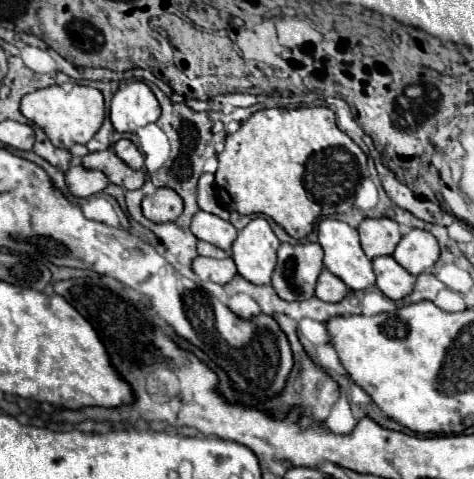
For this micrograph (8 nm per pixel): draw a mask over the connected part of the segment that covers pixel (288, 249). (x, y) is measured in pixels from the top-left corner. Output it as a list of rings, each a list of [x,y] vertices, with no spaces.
[[[281,244],[277,250],[277,266],[271,276],[271,286],[283,300],[307,300],[315,294],[315,282],[321,270],[323,248],[319,244]]]

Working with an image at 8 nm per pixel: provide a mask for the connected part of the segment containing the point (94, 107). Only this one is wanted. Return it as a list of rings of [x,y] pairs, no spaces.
[[[47,86],[31,94],[25,94],[21,100],[21,112],[27,120],[35,122],[55,146],[71,148],[73,144],[87,144],[101,128],[105,118],[105,102],[101,90],[91,86]]]

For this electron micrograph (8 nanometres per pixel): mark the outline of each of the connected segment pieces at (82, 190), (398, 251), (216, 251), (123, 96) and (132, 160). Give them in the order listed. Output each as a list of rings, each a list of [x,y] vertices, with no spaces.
[[[75,160],[65,172],[65,182],[69,186],[69,192],[79,198],[103,192],[105,186],[109,184],[107,176],[101,170],[89,170],[81,162],[75,162]]]
[[[409,230],[397,244],[393,258],[413,276],[429,270],[439,258],[437,238],[427,230]]]
[[[201,240],[197,242],[197,252],[199,252],[199,256],[211,256],[211,258],[225,258],[227,256],[221,248],[217,248],[209,242],[201,242]]]
[[[141,81],[122,85],[109,106],[109,116],[117,132],[137,132],[161,116],[159,102],[151,88]]]
[[[127,138],[117,140],[115,146],[113,146],[113,150],[131,168],[143,168],[143,156],[141,156],[141,152],[137,150],[137,146],[131,140],[127,140]]]

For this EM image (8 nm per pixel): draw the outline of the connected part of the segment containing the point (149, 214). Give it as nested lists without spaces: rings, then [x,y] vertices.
[[[157,188],[155,194],[143,198],[143,214],[153,222],[177,220],[183,212],[183,200],[171,188]]]

